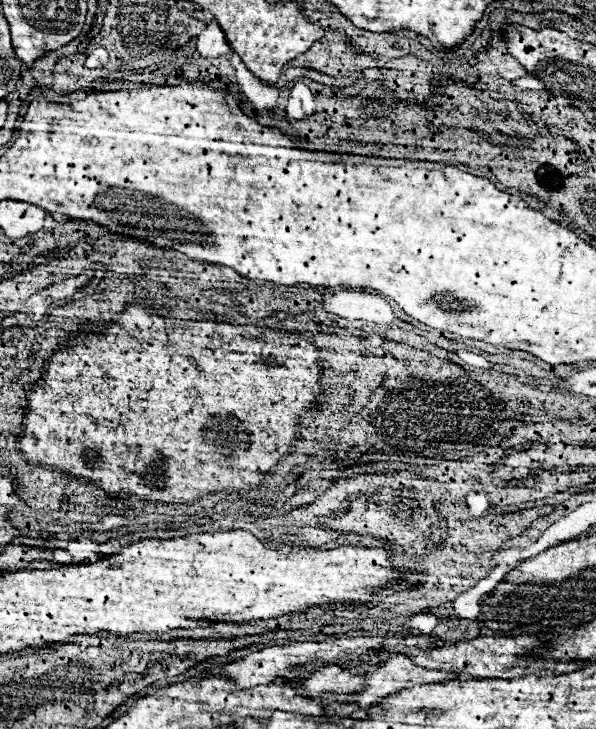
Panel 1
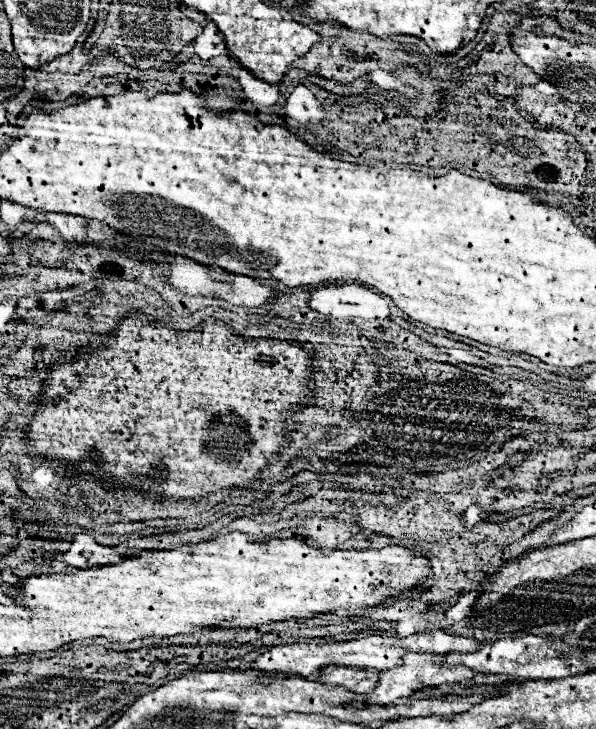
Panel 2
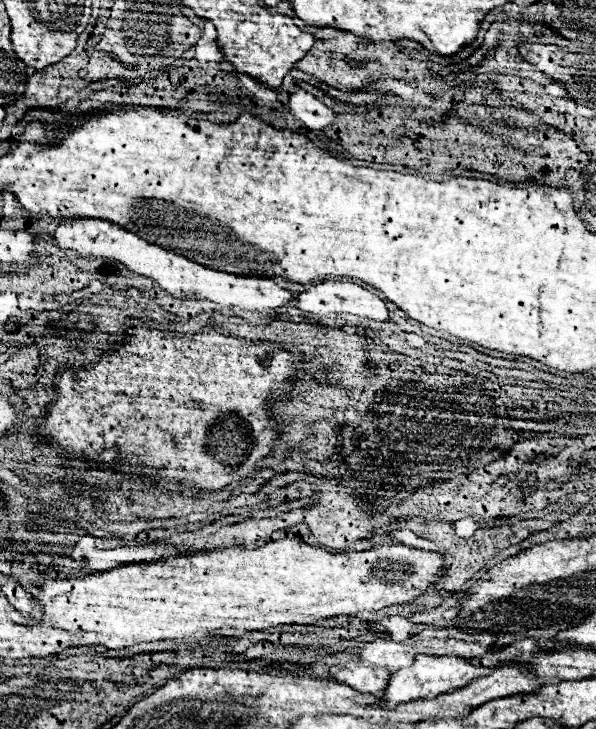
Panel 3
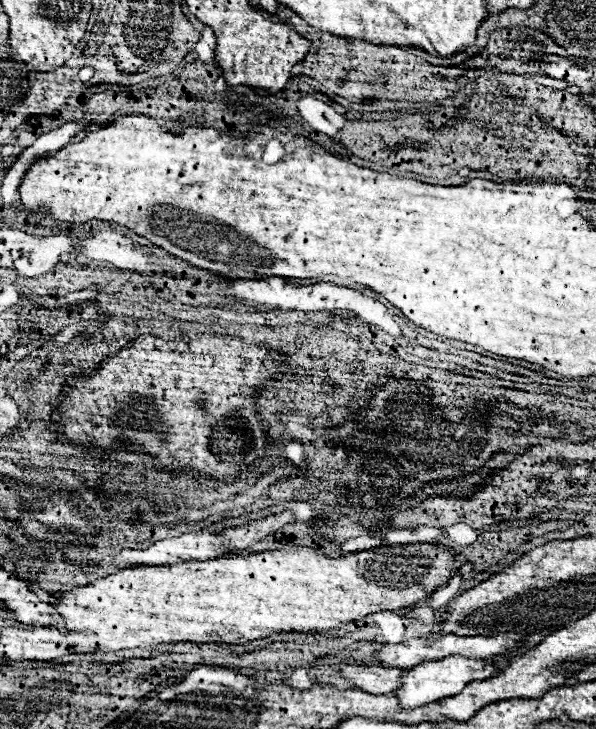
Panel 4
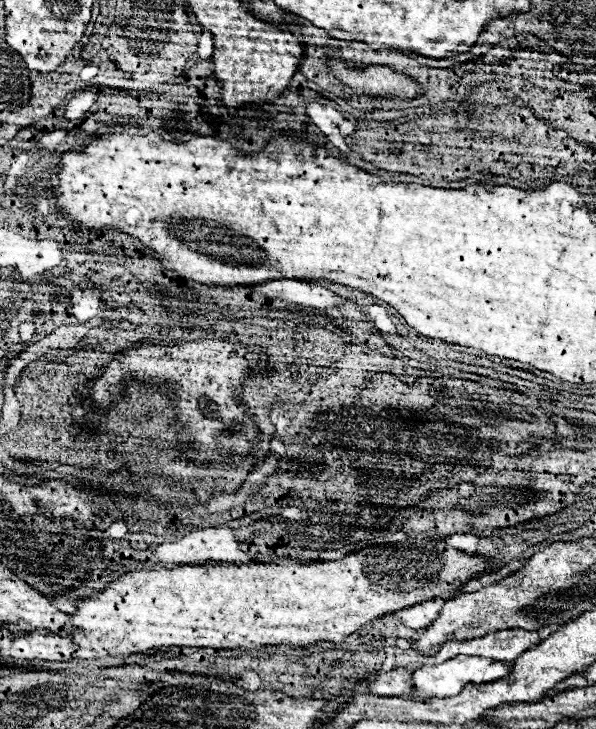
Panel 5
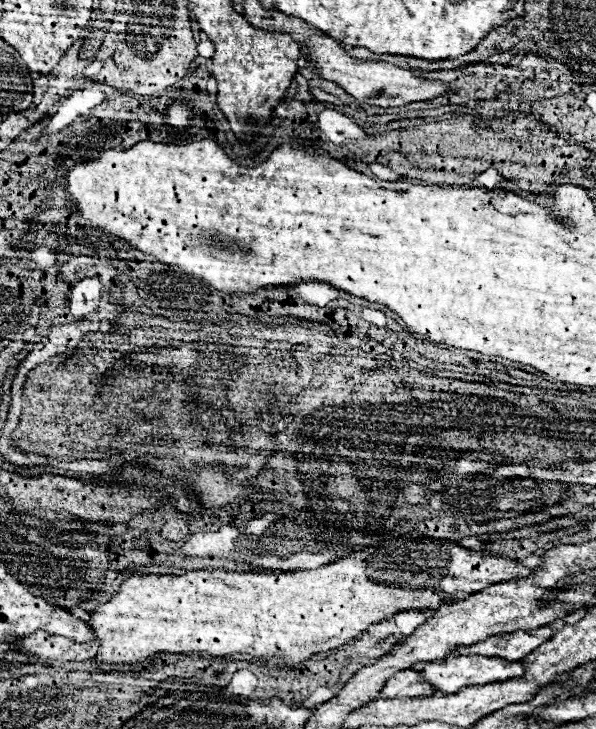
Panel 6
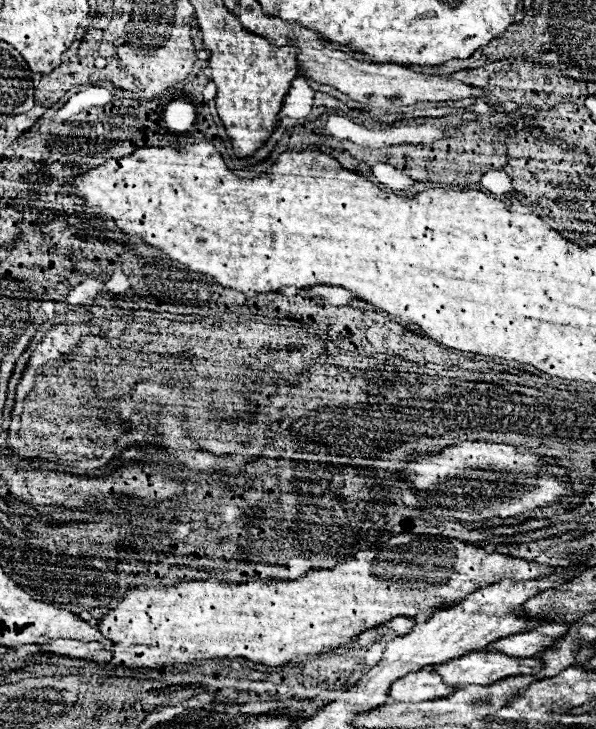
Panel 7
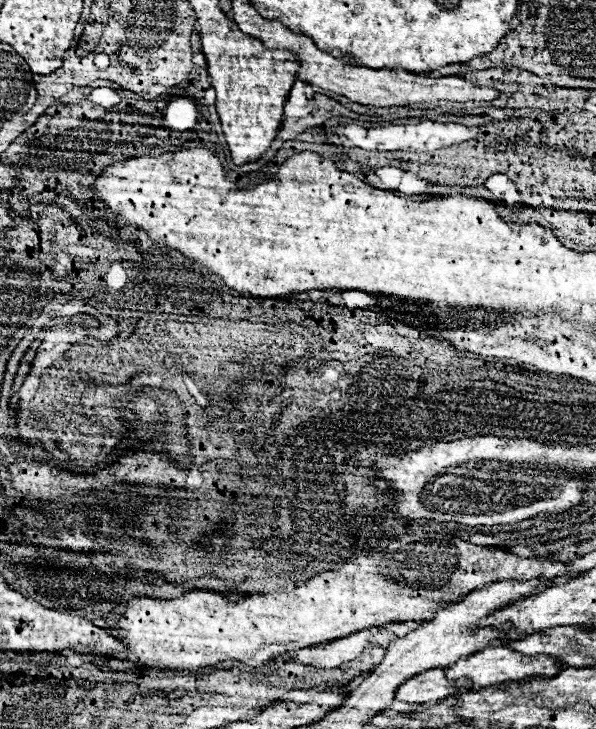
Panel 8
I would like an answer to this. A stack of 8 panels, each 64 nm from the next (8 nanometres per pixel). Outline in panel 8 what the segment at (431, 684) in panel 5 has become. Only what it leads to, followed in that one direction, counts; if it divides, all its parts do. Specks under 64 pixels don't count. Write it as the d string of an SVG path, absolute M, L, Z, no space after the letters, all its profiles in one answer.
M486 646L484 650L474 652L472 656L460 658L454 666L446 668L446 676L450 680L470 678L476 686L492 686L500 682L518 682L518 680L526 680L532 676L552 678L564 668L568 668L568 664L562 664L554 656L520 656L520 652L512 652L510 648L504 648L504 646Z

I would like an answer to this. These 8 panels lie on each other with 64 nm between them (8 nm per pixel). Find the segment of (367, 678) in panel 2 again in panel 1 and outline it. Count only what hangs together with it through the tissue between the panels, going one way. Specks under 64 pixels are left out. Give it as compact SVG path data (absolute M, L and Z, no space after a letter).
M320 666L310 672L310 678L300 680L300 692L306 694L352 694L364 688L364 674L352 674L342 666Z

